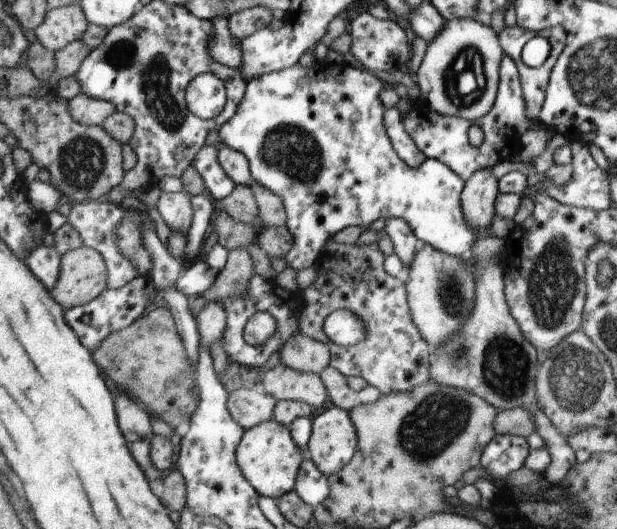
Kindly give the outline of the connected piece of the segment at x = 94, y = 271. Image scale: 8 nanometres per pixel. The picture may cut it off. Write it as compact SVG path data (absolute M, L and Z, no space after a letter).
M84 245L62 256L59 282L52 295L70 309L93 302L106 288L106 260L98 250Z

